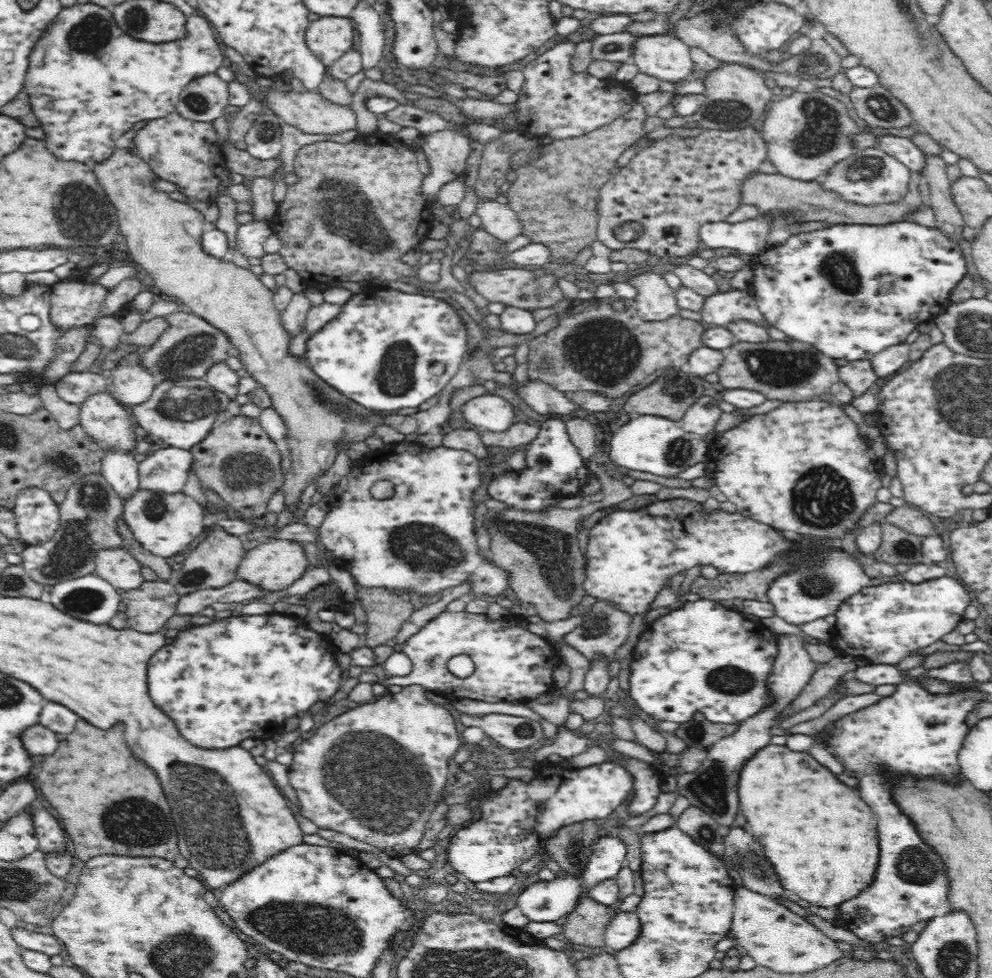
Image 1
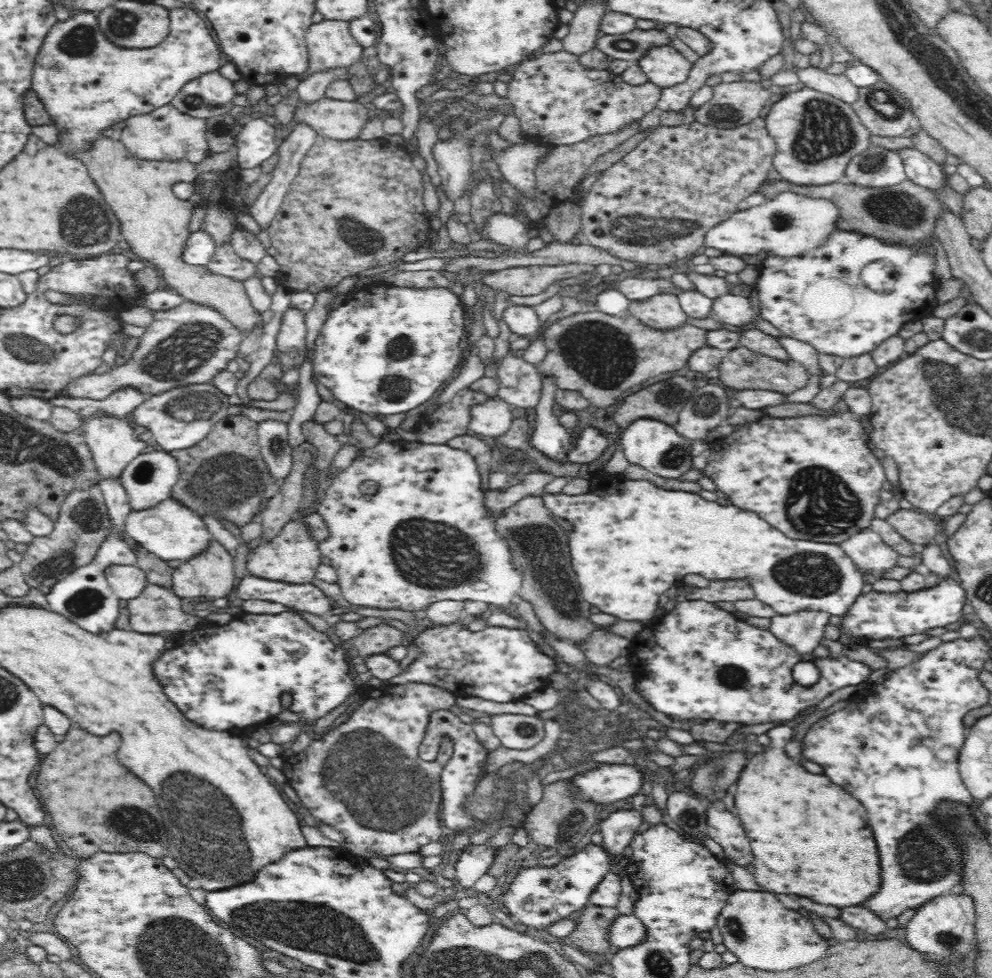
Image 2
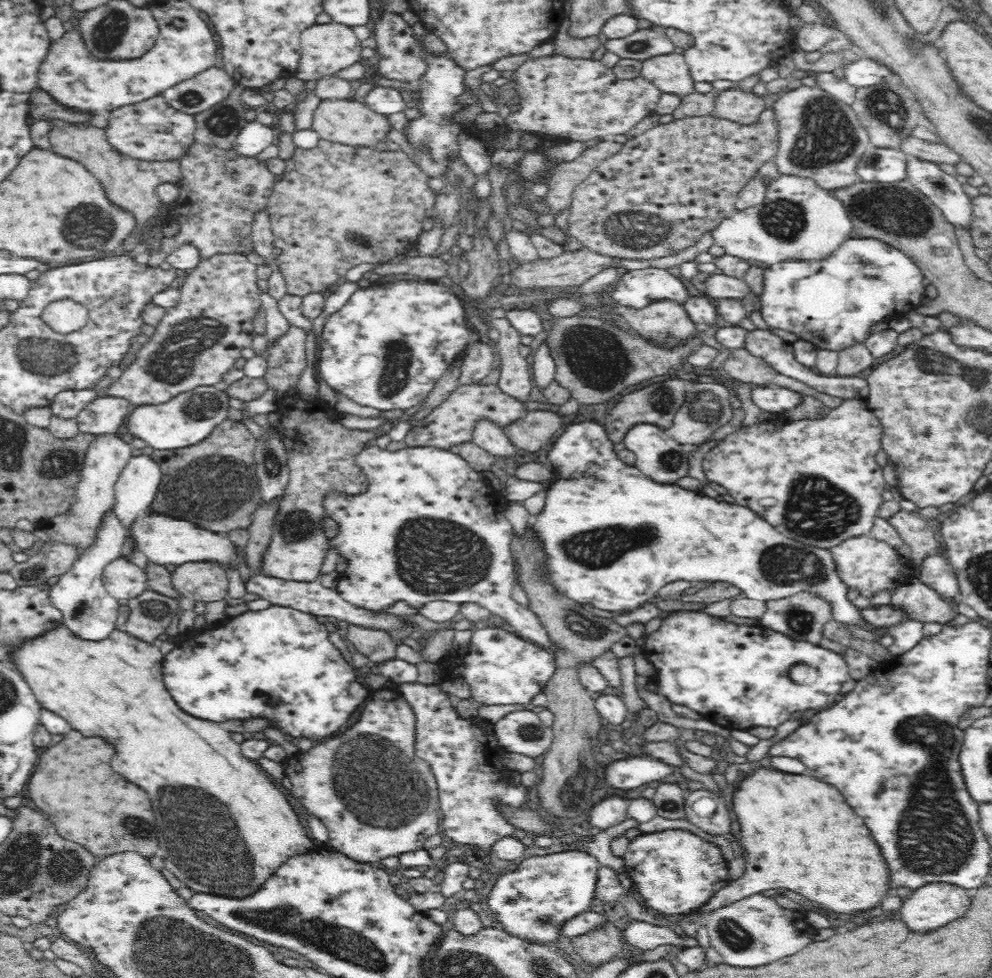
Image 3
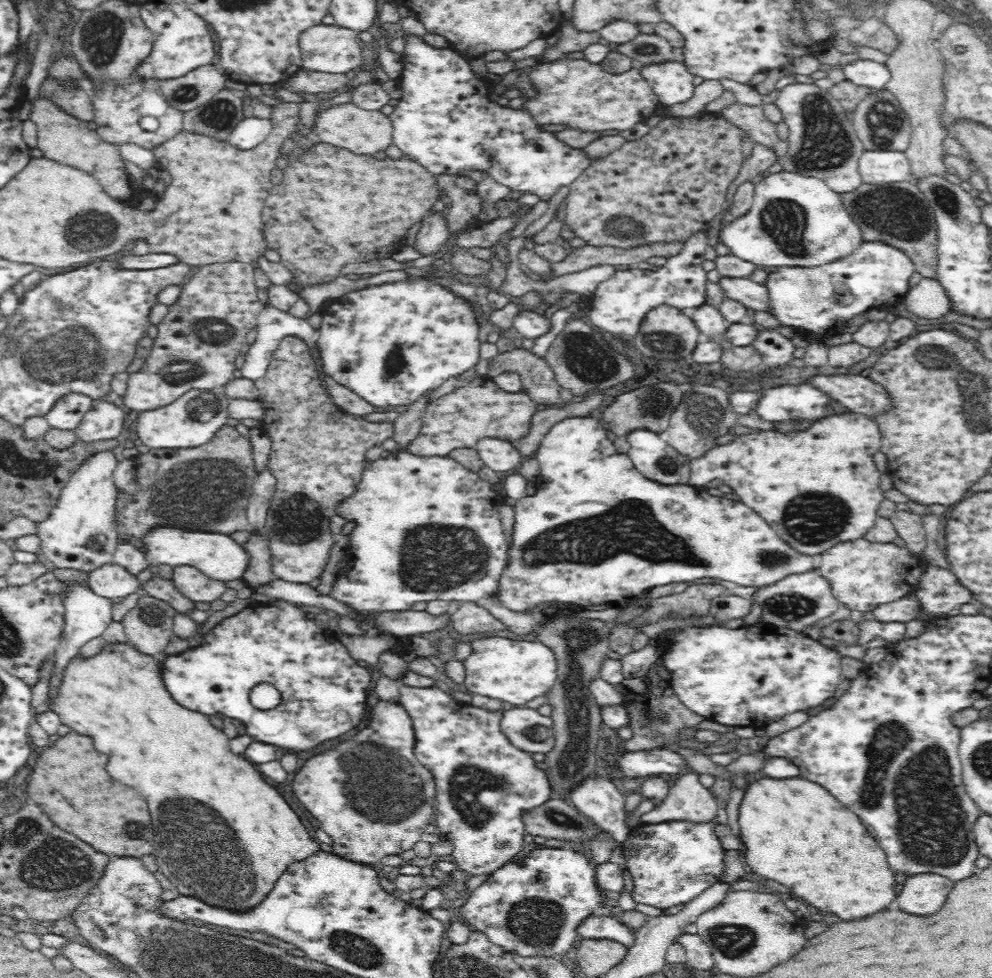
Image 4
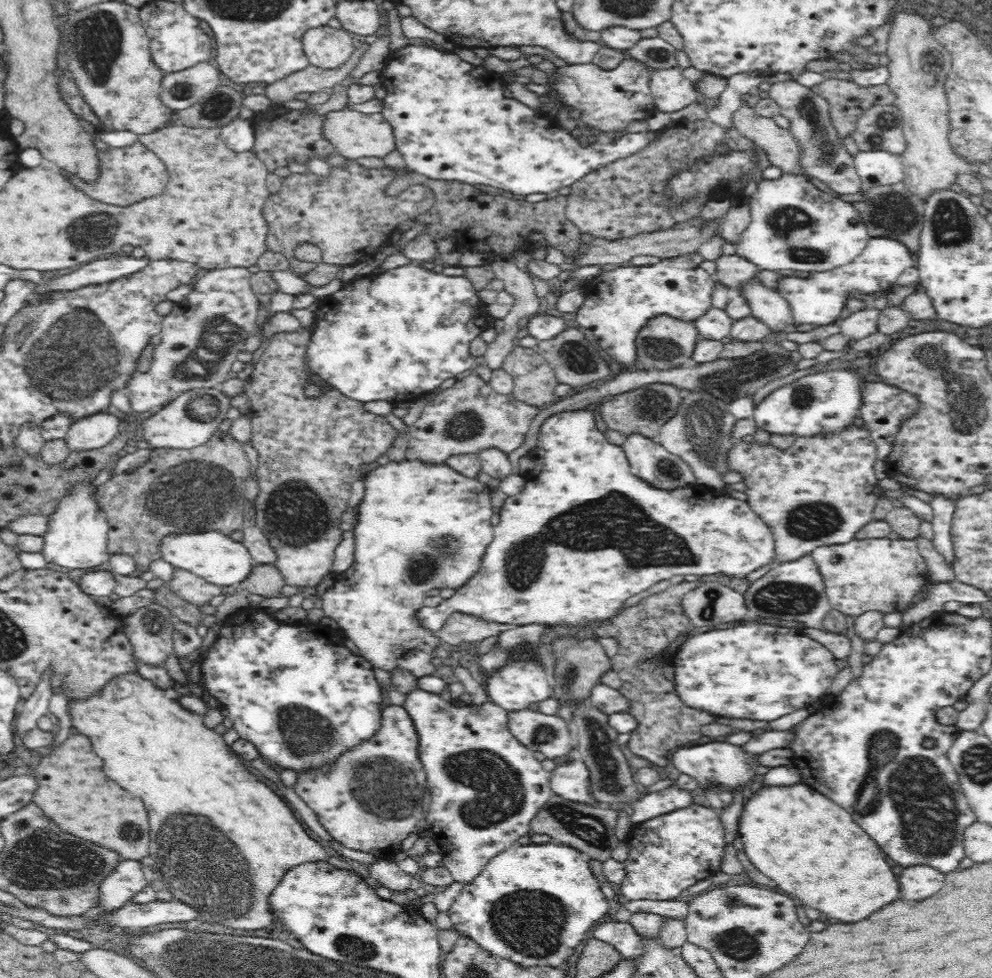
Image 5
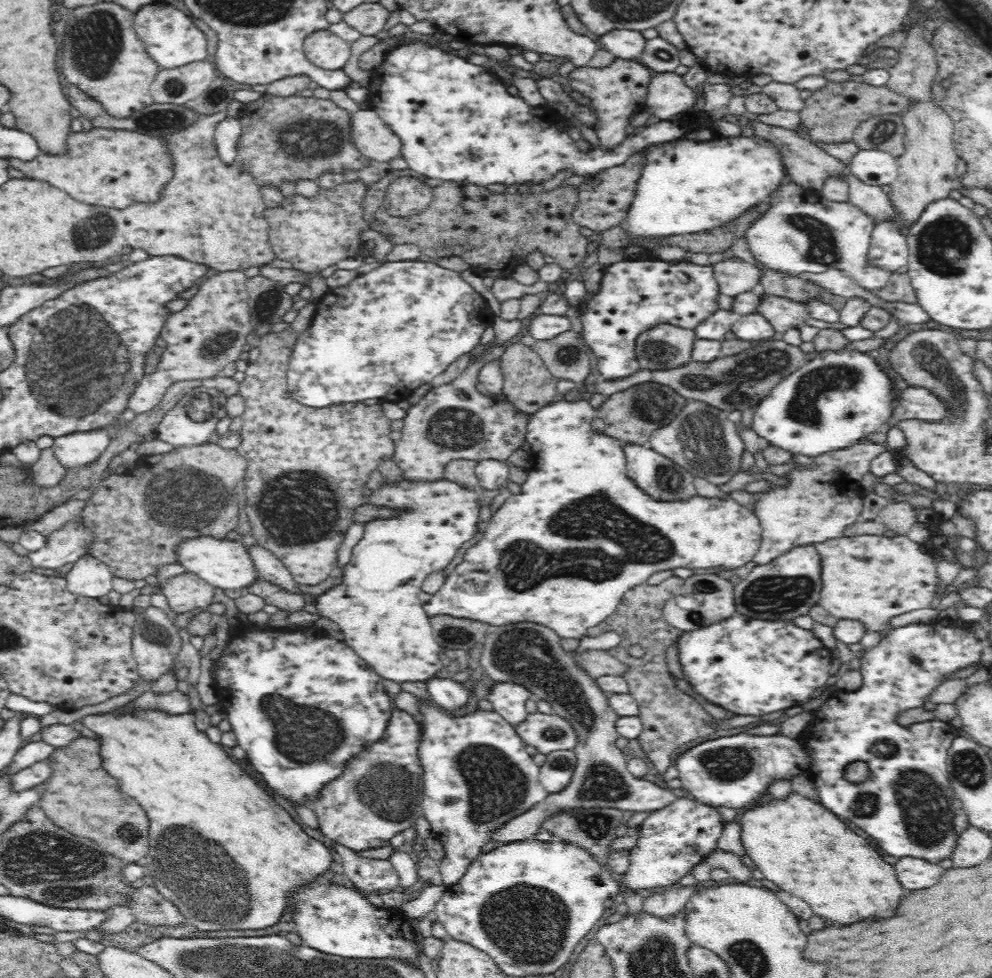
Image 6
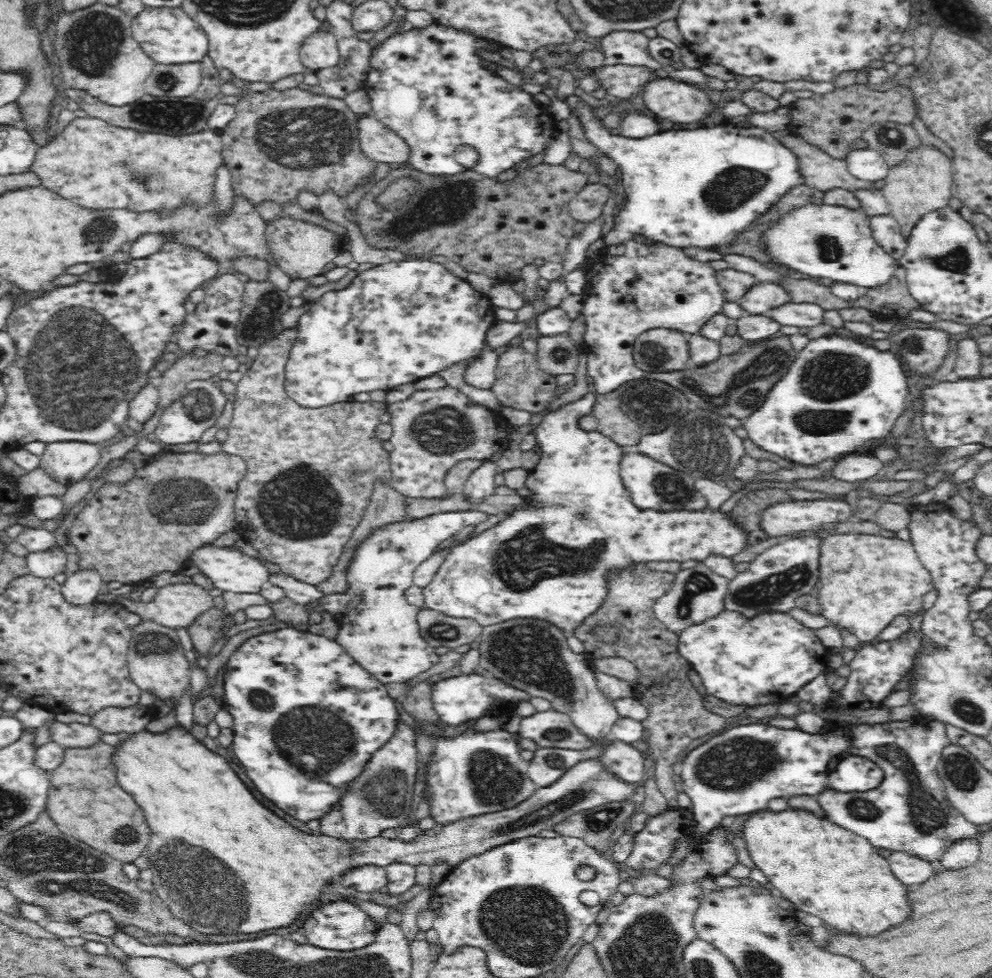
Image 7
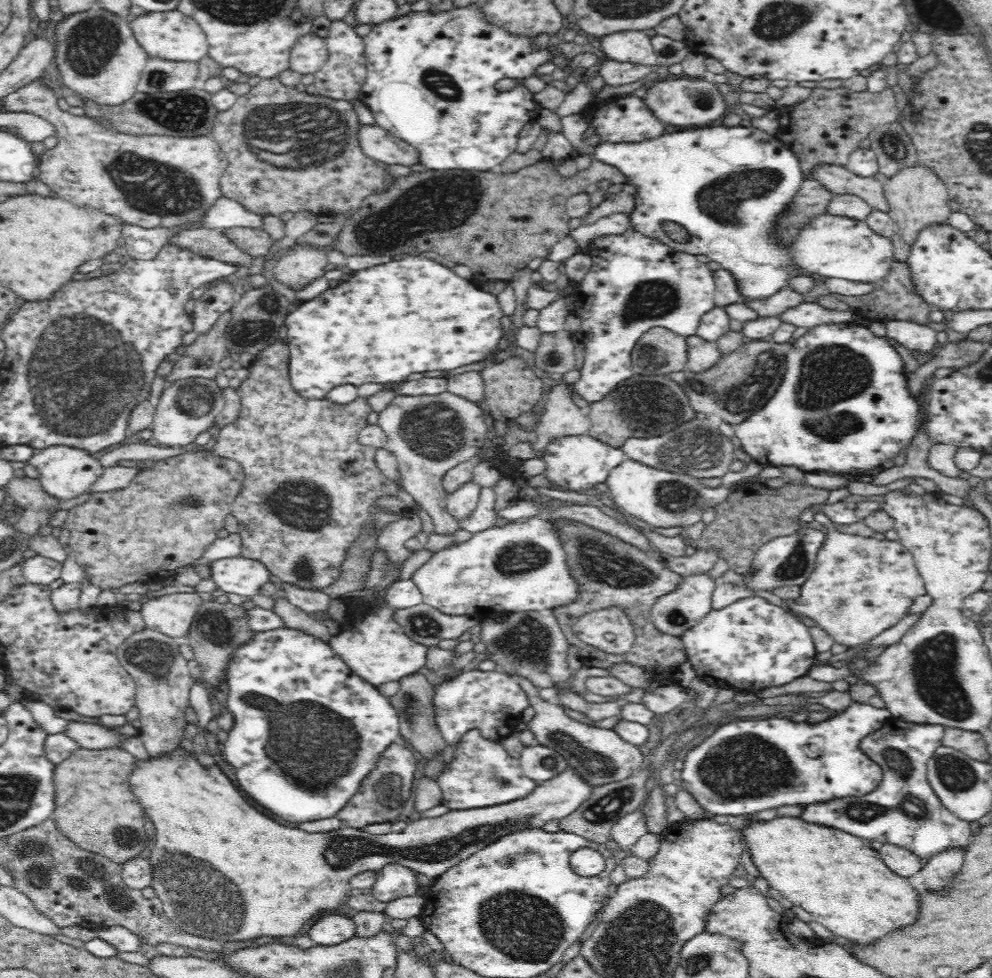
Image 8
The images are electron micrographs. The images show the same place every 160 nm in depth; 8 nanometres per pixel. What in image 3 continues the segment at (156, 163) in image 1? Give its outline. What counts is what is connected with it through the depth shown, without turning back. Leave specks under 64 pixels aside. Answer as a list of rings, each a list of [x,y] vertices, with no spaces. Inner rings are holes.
[[[161,95],[138,100],[138,102],[130,102],[130,104],[120,104],[112,110],[108,110],[108,124],[102,129],[108,143],[112,145],[118,152],[132,156],[134,158],[145,161],[172,161],[176,158],[186,144],[190,144],[195,138],[192,135],[194,132],[193,115],[172,108]]]

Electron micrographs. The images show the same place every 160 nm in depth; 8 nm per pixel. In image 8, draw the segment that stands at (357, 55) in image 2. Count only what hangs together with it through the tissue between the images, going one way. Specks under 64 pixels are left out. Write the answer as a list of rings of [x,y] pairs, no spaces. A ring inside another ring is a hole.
[[[313,32],[294,40],[288,54],[288,70],[302,75],[315,74],[328,58],[324,39]]]

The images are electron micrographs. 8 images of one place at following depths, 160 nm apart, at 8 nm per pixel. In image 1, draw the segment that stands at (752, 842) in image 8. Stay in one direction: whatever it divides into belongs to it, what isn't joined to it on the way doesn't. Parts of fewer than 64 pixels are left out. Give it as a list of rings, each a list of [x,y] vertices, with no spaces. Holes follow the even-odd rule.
[[[780,745],[766,746],[748,760],[738,786],[740,812],[746,818],[742,828],[746,828],[754,842],[762,846],[781,888],[792,890],[811,905],[839,907],[874,882],[878,866],[878,836],[872,810],[854,794],[854,790],[850,790],[850,786],[838,782],[806,752],[792,752]]]

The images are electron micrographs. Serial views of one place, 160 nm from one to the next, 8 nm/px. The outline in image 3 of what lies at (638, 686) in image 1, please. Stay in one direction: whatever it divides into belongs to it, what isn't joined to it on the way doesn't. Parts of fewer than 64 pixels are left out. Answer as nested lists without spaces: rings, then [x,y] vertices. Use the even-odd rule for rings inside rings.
[[[679,612],[680,614],[666,614],[660,628],[647,634],[643,650],[655,671],[659,669],[659,673],[654,673],[653,676],[659,688],[658,693],[672,703],[683,704],[694,712],[704,714],[704,718],[714,724],[726,726],[730,730],[775,728],[805,710],[830,706],[840,694],[842,684],[849,679],[849,666],[843,656],[819,644],[796,640],[785,632],[760,624],[736,626],[698,612]],[[796,665],[806,666],[802,668],[806,671],[802,680],[791,677],[791,668]]]

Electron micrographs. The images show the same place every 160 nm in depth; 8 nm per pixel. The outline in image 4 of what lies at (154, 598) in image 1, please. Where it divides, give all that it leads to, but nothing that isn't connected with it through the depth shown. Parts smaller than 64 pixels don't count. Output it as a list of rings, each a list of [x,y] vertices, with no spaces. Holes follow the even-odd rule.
[[[141,598],[121,620],[126,642],[141,655],[154,658],[172,644],[173,615],[168,604],[157,599]]]

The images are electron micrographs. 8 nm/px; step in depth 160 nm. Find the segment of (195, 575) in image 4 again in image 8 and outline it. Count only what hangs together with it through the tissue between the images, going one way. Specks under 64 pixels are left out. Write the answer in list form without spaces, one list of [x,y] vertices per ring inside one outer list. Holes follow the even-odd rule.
[[[173,593],[142,603],[139,611],[146,628],[170,639],[186,638],[202,602],[198,593]]]

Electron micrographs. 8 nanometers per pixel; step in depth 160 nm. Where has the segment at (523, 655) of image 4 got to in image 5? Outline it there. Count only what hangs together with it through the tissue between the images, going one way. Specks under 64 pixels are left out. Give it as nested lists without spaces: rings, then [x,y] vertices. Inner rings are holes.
[[[520,661],[490,673],[485,688],[487,700],[510,714],[553,697],[546,672],[534,661]]]

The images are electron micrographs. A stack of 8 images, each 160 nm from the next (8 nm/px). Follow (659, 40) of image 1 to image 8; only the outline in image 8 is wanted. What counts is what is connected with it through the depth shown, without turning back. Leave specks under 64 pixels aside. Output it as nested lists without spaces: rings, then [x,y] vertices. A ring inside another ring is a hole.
[[[690,76],[690,78],[658,82],[647,90],[645,101],[656,118],[664,124],[672,124],[672,126],[680,126],[680,128],[710,124],[710,122],[718,120],[720,116],[724,116],[724,112],[726,112],[724,96],[718,92],[711,76]]]

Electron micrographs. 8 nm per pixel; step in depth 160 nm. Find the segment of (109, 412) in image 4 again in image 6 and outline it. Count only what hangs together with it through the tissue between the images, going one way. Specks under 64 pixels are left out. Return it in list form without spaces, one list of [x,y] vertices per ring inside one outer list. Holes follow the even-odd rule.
[[[107,430],[79,432],[54,439],[50,449],[56,461],[69,471],[92,464],[112,444]]]

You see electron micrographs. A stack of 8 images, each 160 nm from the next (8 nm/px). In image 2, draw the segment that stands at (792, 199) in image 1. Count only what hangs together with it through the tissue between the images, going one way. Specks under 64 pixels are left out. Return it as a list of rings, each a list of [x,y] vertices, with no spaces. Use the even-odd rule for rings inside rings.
[[[910,179],[902,181],[895,186],[862,186],[861,184],[843,181],[819,187],[803,187],[787,183],[784,180],[770,183],[764,182],[759,190],[767,196],[774,196],[776,192],[791,190],[804,196],[819,196],[827,198],[837,204],[844,216],[844,230],[856,232],[864,236],[872,236],[882,240],[884,244],[900,245],[908,249],[914,249],[920,253],[930,253],[935,258],[934,244],[938,242],[937,224],[946,212],[946,207],[928,189],[914,184]]]

